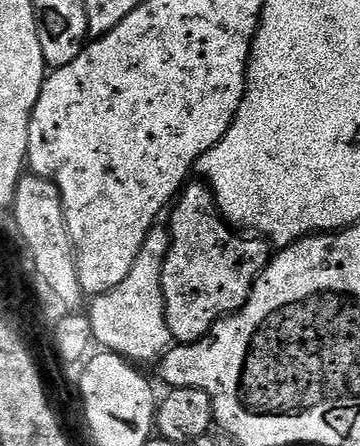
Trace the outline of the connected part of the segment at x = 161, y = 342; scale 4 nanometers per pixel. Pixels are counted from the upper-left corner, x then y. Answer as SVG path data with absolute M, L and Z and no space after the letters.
M154 226L139 250L139 258L135 258L135 266L131 266L131 274L127 274L127 278L123 278L123 282L119 282L115 290L92 297L93 305L87 309L94 341L98 345L101 343L102 349L116 352L130 362L160 361L174 343L165 317L161 281L163 266L169 253L169 237L168 227Z

